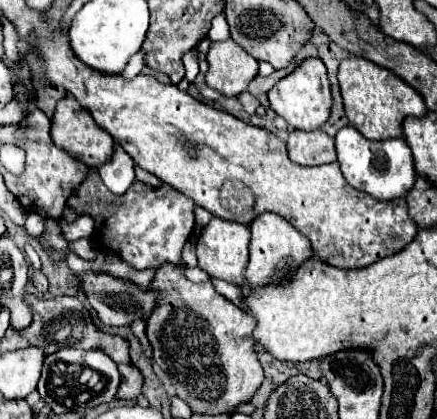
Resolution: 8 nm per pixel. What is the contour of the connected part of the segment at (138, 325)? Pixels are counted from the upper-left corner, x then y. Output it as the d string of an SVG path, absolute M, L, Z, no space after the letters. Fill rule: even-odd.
M136 318L136 320L130 324L130 328L132 328L134 336L140 340L140 344L142 344L142 350L148 354L148 350L150 350L150 342L148 342L148 338L146 338L146 320L142 320L142 318Z

